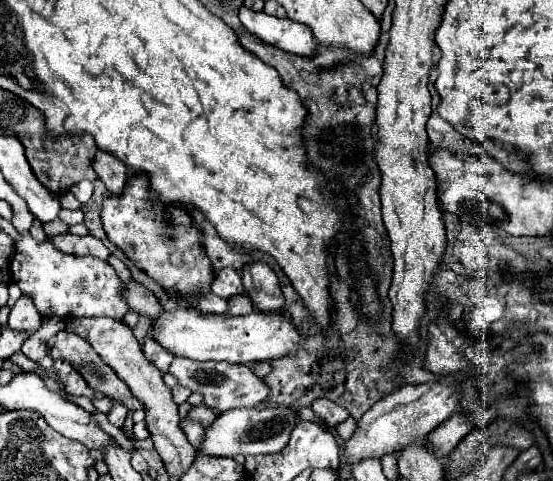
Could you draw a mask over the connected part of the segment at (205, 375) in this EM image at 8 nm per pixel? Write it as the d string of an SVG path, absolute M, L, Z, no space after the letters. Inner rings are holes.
M176 357L170 365L170 373L178 379L180 385L188 387L194 393L204 395L204 403L216 413L224 413L236 407L256 407L268 401L270 387L264 379L254 375L250 367L238 363L220 363L220 361L192 361Z

